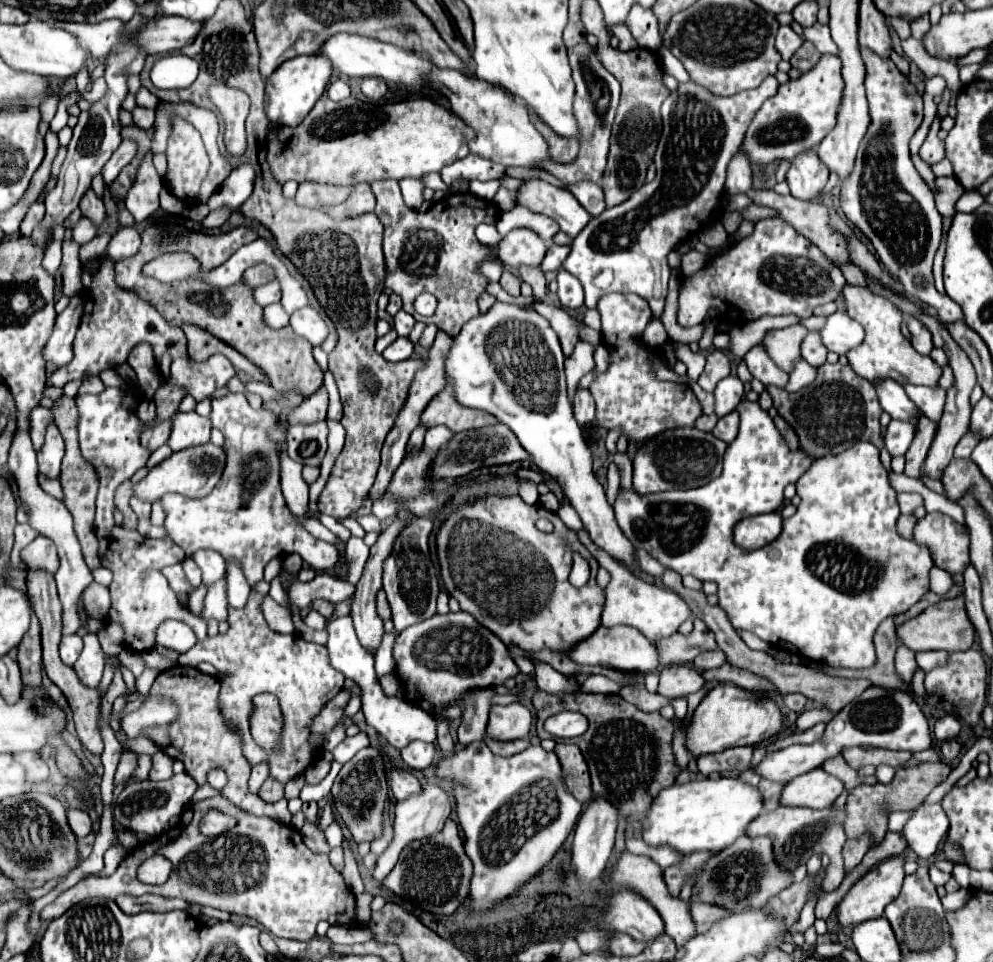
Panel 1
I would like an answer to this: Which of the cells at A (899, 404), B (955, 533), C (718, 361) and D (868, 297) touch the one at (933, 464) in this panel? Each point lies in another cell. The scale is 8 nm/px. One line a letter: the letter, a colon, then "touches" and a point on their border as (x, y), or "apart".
A: apart
B: apart
C: apart
D: touches (887, 298)

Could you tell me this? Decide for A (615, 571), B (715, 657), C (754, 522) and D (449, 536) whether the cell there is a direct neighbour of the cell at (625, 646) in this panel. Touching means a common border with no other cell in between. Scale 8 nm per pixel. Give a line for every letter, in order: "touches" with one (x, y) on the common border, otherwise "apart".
A: touches (630, 626)
B: apart
C: apart
D: touches (583, 639)

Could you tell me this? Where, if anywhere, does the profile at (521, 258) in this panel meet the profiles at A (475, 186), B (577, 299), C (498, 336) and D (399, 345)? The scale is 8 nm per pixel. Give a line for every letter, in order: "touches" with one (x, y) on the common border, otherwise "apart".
A: apart
B: apart
C: apart
D: apart

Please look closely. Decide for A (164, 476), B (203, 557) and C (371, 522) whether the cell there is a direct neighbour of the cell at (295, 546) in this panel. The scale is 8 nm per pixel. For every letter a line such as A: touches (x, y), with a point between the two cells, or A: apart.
A: touches (208, 492)
B: touches (212, 549)
C: apart

